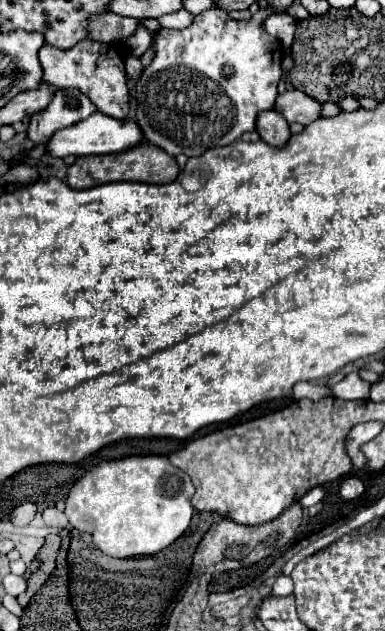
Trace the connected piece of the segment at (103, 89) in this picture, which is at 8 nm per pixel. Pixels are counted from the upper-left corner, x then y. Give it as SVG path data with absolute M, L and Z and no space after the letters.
M82 39L72 49L66 49L66 51L56 49L52 45L44 45L40 49L40 63L44 69L46 83L50 83L58 89L76 87L92 99L92 103L98 107L98 111L102 111L114 119L124 119L130 111L130 89L128 89L128 79L126 79L126 71L124 71L124 55L126 53L118 45Z

